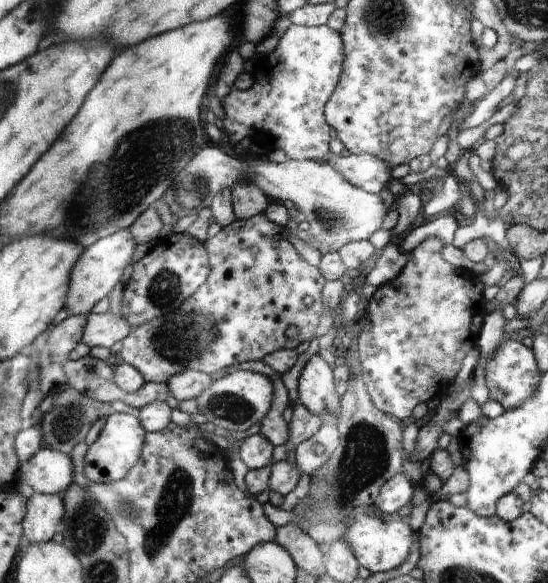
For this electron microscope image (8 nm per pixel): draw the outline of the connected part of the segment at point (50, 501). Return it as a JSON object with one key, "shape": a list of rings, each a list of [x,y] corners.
{"shape":[[[31,493],[28,515],[24,521],[25,539],[29,543],[45,543],[55,539],[57,523],[63,517],[63,503],[59,494]]]}

